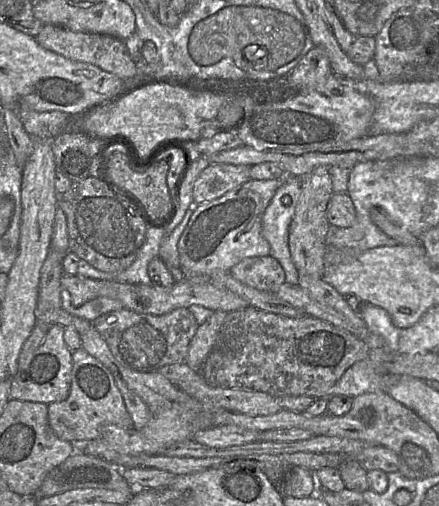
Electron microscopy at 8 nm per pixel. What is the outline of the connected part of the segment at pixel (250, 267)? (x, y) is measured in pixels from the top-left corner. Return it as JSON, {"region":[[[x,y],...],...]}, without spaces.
{"region":[[[271,256],[245,258],[233,266],[230,273],[242,283],[270,293],[275,293],[286,282],[284,269]]]}

